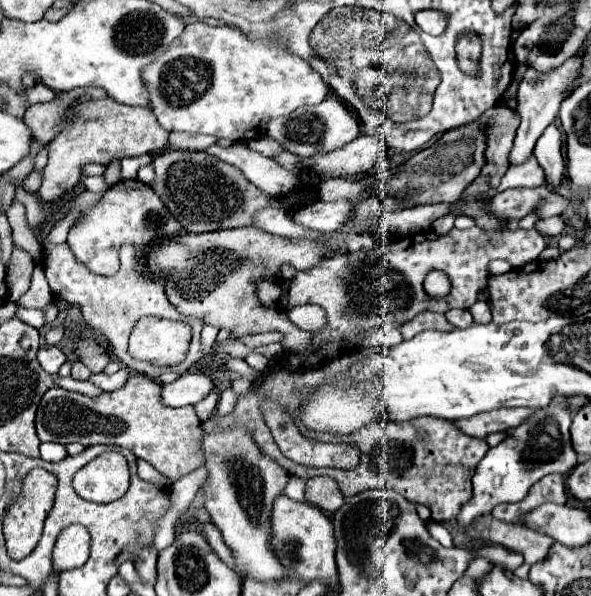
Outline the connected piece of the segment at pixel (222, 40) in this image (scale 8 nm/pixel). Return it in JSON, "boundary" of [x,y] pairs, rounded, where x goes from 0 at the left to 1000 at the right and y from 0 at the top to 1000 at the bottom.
{"boundary":[[[315,42],[315,52],[308,52],[298,72],[291,72],[264,106],[240,119],[240,133],[254,156],[257,186],[281,220],[349,223],[393,237],[437,233],[450,223],[450,206],[457,200],[487,193],[514,176],[541,173],[555,159],[552,139],[514,99],[453,69],[423,69],[406,49],[379,42]]]}

